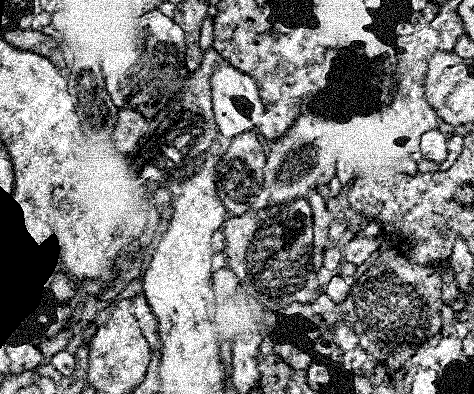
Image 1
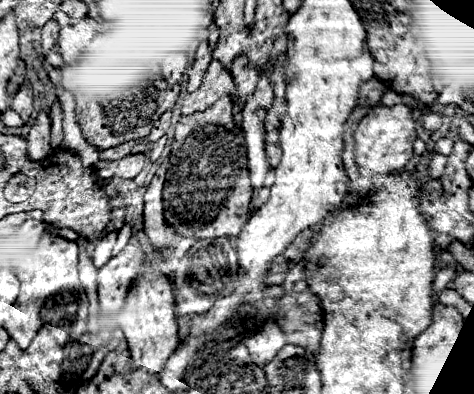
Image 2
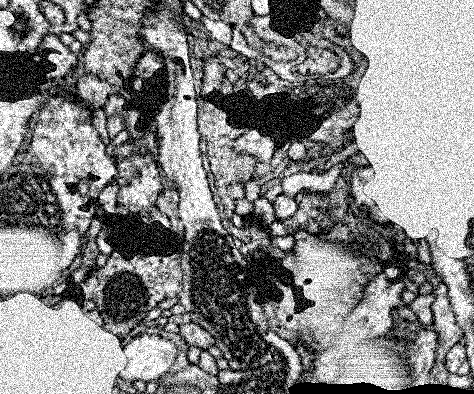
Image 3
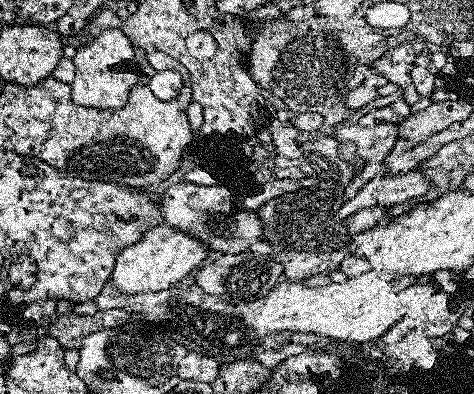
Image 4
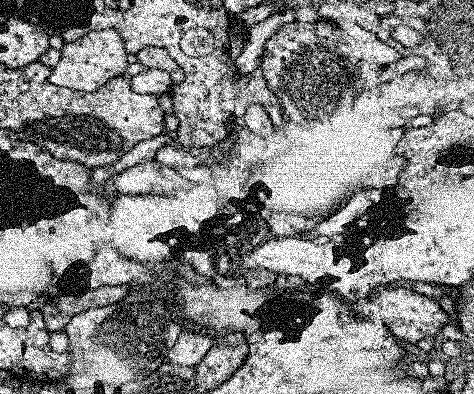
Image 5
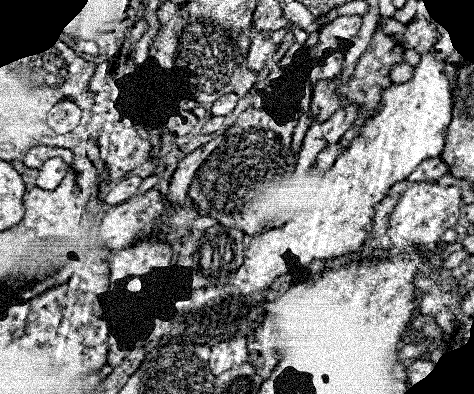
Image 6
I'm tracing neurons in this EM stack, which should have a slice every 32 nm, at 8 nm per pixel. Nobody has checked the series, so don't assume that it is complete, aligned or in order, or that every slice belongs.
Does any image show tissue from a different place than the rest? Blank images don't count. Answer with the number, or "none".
3

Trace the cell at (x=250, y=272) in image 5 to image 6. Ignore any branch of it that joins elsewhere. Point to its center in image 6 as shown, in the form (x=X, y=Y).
(x=279, y=288)

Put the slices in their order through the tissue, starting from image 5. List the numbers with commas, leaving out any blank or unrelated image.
5, 2, 6, 4, 1

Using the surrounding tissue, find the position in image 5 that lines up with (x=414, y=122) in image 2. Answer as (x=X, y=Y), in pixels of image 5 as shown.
(x=442, y=333)

